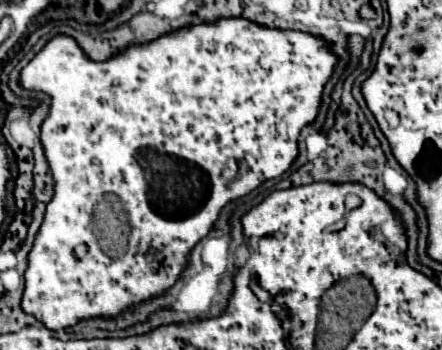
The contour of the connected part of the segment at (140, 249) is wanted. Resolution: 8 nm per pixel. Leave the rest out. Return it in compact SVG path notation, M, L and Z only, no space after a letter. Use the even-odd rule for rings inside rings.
M222 18L216 24L200 24L200 26L184 28L166 34L148 46L128 48L108 62L88 60L84 52L78 48L76 40L70 36L52 38L34 56L34 60L20 72L20 80L24 88L40 90L52 96L50 114L42 124L42 146L54 174L54 192L56 192L52 202L46 208L44 224L36 236L34 252L30 252L30 264L26 270L26 290L22 296L22 310L36 316L40 322L46 324L46 328L60 330L76 324L82 318L92 318L92 316L112 318L128 304L158 296L166 288L170 288L178 280L186 264L186 254L194 248L194 244L200 238L204 238L214 228L220 210L230 200L252 192L268 178L276 178L290 168L290 164L298 156L296 138L300 130L316 118L320 108L320 94L324 84L332 76L334 64L336 64L336 56L330 52L328 44L322 38L316 38L306 32L294 32L294 30L288 32L272 30L248 22L244 18ZM76 248L84 248L86 254L78 258Z

